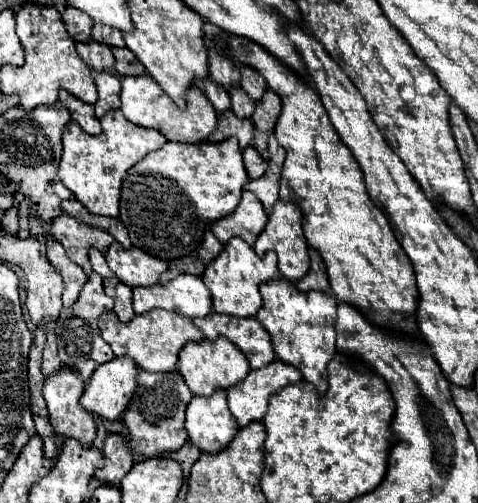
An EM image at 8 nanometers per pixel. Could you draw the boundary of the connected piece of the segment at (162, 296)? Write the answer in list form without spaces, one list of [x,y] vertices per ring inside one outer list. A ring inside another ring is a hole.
[[[178,275],[168,283],[154,287],[132,289],[134,311],[144,313],[150,309],[176,311],[186,317],[206,317],[212,311],[212,295],[204,281],[196,275]]]

